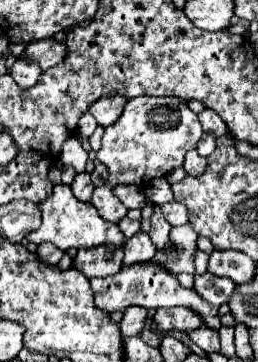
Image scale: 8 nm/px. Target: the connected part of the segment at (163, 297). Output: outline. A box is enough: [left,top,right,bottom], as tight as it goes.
[90,263,220,331]

